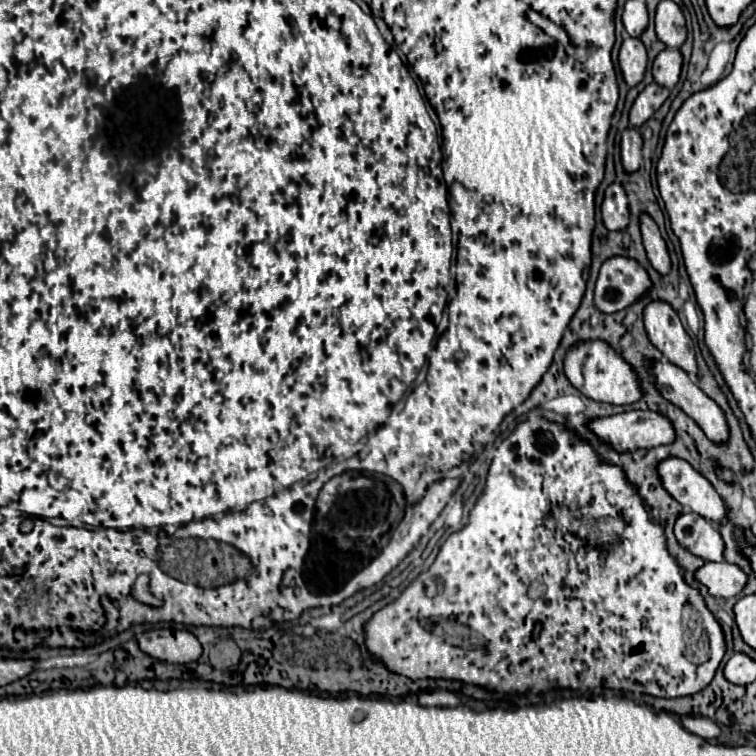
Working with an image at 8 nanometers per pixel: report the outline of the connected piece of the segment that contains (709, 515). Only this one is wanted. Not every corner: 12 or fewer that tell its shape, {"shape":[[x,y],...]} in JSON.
{"shape":[[686,460],[658,466],[684,508],[714,524],[726,502]]}

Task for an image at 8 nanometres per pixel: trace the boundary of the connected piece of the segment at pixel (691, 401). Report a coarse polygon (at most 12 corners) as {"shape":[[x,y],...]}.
{"shape":[[654,362],[656,386],[704,430],[726,444],[722,408],[682,368]]}

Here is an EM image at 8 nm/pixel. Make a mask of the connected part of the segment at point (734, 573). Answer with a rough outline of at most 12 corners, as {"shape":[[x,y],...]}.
{"shape":[[706,562],[696,578],[712,596],[738,596],[748,574],[730,562]]}

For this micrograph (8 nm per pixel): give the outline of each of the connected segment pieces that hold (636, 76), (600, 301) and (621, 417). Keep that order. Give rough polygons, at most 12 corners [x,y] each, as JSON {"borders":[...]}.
{"borders":[[[638,38],[620,48],[620,70],[630,88],[642,82],[648,54]],[[610,258],[596,280],[594,304],[624,310],[652,288],[630,258]],[[632,410],[590,422],[616,450],[676,440],[672,420]]]}

